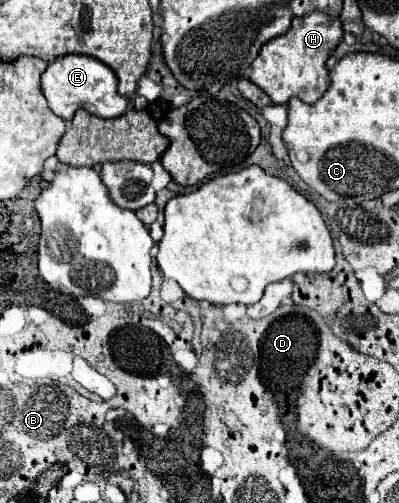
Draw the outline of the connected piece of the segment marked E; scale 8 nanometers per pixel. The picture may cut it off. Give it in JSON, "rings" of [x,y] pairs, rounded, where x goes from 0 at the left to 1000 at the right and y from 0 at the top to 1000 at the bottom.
{"rings":[[[168,107],[158,115],[138,115],[133,123],[123,123],[118,143],[103,155],[103,171],[123,215],[158,239],[178,239],[198,215],[248,235],[293,235],[323,207],[323,195],[293,183],[293,151],[283,147],[283,139],[228,111]]]}

